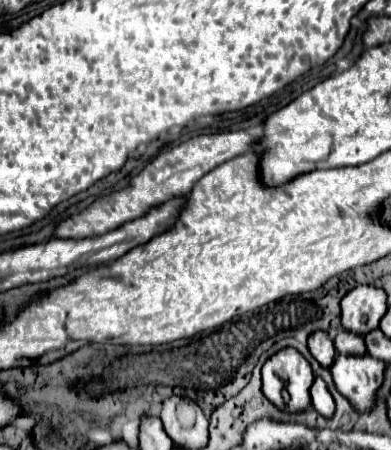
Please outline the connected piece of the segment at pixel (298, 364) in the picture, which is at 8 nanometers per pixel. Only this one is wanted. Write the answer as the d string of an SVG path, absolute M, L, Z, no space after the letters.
M284 348L262 366L262 392L282 412L304 412L310 406L310 386L314 382L308 360L294 348Z

